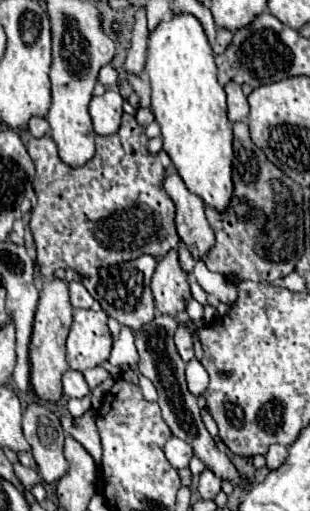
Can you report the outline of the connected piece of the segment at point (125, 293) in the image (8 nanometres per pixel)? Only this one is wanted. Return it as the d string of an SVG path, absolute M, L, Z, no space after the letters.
M140 256L138 260L130 260L126 264L100 268L96 276L82 278L82 284L110 318L114 318L120 326L128 326L132 332L140 332L148 322L154 320L154 296L150 288L154 268L156 260L152 256Z

